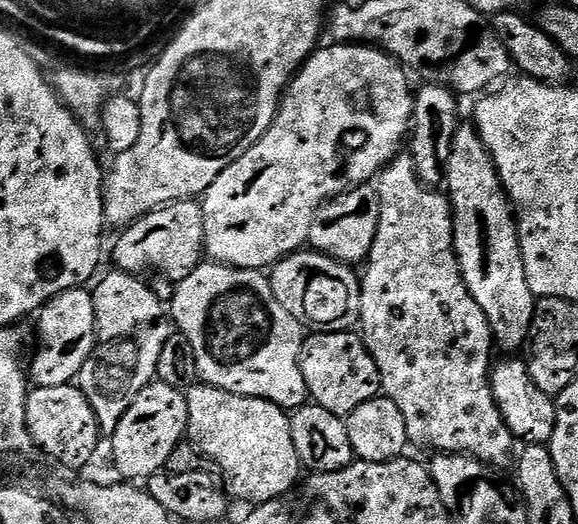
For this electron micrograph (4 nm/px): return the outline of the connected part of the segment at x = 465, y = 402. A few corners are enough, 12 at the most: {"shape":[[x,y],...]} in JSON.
{"shape":[[380,172],[360,321],[415,446],[504,469],[451,202]]}

